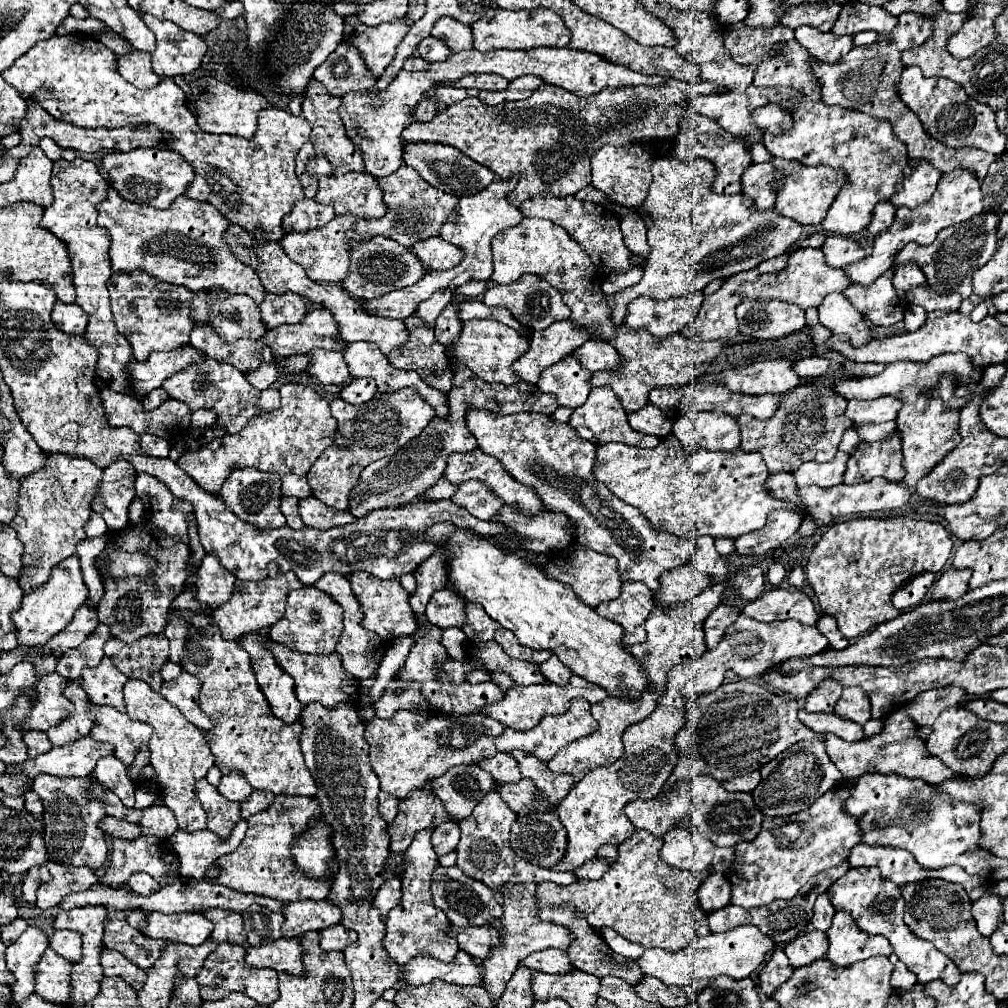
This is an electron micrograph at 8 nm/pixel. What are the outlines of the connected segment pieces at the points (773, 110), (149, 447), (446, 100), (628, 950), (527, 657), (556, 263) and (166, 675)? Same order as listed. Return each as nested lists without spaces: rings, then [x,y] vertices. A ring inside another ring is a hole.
[[[766,105],[754,111],[754,121],[758,127],[764,129],[764,133],[780,133],[788,131],[792,127],[792,117],[786,115],[778,105]]]
[[[150,433],[140,435],[140,447],[142,447],[142,451],[148,453],[150,457],[168,457],[168,453],[170,453],[168,441],[162,439],[162,437],[154,437],[154,435],[150,435]]]
[[[440,85],[440,87],[436,89],[436,99],[440,101],[440,105],[452,105],[452,103],[456,103],[456,101],[466,99],[466,89],[454,89],[454,87]]]
[[[602,929],[602,939],[606,941],[606,945],[608,945],[614,953],[618,953],[618,955],[622,955],[622,957],[628,957],[628,959],[638,959],[638,957],[644,953],[642,945],[634,945],[634,943],[630,943],[630,941],[622,939],[622,937],[620,937],[618,933],[614,933],[612,929]]]
[[[498,629],[494,633],[494,639],[498,641],[498,645],[512,657],[512,659],[522,659],[522,661],[530,661],[530,663],[544,663],[552,653],[550,651],[534,651],[530,647],[524,647],[518,643],[518,639],[514,637],[512,631],[506,629]]]
[[[526,219],[518,225],[498,233],[492,241],[492,259],[494,259],[494,283],[512,283],[520,279],[524,273],[534,273],[542,279],[546,279],[552,287],[556,287],[564,303],[570,307],[572,315],[570,319],[578,327],[596,327],[596,333],[602,335],[602,339],[614,337],[616,327],[610,325],[610,307],[606,305],[604,293],[600,289],[600,273],[598,267],[590,261],[582,245],[578,245],[562,227],[554,225],[546,219]]]
[[[166,661],[166,663],[162,665],[162,669],[160,669],[160,675],[162,675],[164,681],[172,681],[172,679],[178,677],[180,673],[182,673],[182,667],[180,667],[178,663],[174,663],[174,661]]]

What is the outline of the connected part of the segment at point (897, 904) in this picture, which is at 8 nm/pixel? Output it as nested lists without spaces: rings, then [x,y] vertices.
[[[852,867],[844,877],[840,877],[828,889],[828,897],[834,905],[834,909],[852,913],[852,917],[856,919],[856,923],[862,931],[886,937],[890,941],[894,953],[898,955],[898,959],[904,961],[906,967],[914,975],[918,975],[916,977],[918,983],[930,983],[934,979],[940,979],[940,981],[948,983],[950,987],[958,985],[960,975],[962,975],[960,969],[954,965],[954,961],[950,961],[950,957],[946,957],[934,945],[930,945],[930,941],[924,941],[924,939],[916,937],[914,933],[910,933],[906,923],[902,921],[904,901],[900,895],[900,887],[894,885],[892,881],[884,879],[878,867],[856,867],[856,869]]]

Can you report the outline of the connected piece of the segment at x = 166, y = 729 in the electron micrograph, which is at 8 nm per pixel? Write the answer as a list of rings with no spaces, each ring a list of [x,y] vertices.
[[[132,679],[124,685],[124,701],[130,719],[148,723],[154,729],[150,737],[150,765],[154,767],[158,783],[164,791],[164,805],[174,811],[178,827],[190,833],[206,829],[206,813],[198,797],[194,795],[194,783],[198,779],[204,779],[208,769],[214,765],[214,757],[208,749],[204,733],[196,729],[190,721],[186,721],[176,705],[168,703],[160,693],[152,691],[150,685],[142,681]]]

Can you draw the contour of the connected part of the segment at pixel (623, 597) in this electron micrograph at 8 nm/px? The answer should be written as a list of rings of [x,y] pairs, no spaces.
[[[626,581],[622,585],[620,597],[608,603],[602,603],[596,607],[596,613],[600,617],[606,617],[610,621],[616,621],[624,627],[624,637],[622,643],[626,647],[634,643],[646,641],[646,631],[644,631],[644,621],[652,613],[656,601],[652,597],[652,591],[634,581]]]

